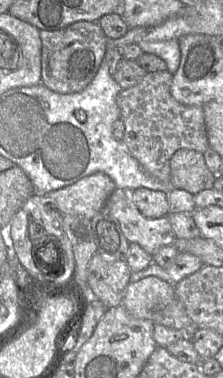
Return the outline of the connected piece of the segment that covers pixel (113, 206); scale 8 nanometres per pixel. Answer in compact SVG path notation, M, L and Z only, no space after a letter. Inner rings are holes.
M116 188L106 202L102 211L115 218L130 243L140 245L148 254L153 255L160 247L174 245L177 240L168 217L148 219L144 217L133 200L134 190L130 188Z

